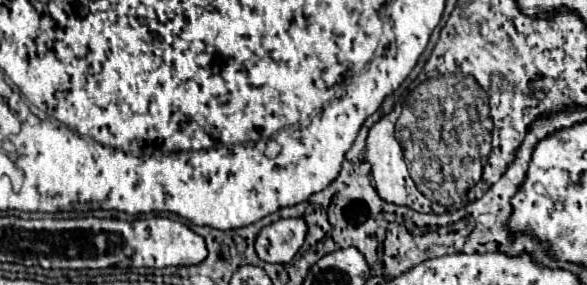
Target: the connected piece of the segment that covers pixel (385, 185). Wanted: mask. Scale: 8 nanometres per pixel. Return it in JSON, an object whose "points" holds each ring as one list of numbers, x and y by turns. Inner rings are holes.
{"points":[[398,110,390,112,388,116,382,116,368,132,368,140,366,140,366,156,364,160,372,166,372,178,374,178,374,186,376,192,382,200,386,200,388,204,396,204,396,206,408,206,416,212,426,212,426,214,438,214,438,204,430,202,412,182,406,162,404,162,404,154,402,154,402,146,398,144,398,140,394,138,394,122,398,120]]}

